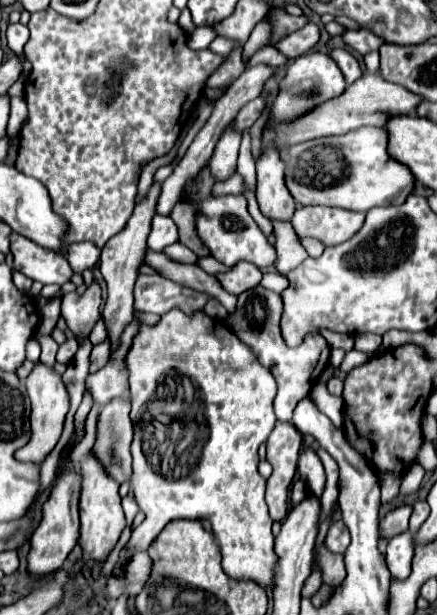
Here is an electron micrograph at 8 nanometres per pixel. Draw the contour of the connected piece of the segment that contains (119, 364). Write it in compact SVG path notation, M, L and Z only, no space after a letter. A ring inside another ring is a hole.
M133 316L133 320L125 326L119 346L111 354L111 360L95 374L89 374L87 378L87 390L93 394L93 400L99 404L109 402L113 396L123 396L129 392L129 382L127 382L127 366L125 366L125 356L131 348L133 338L137 336L141 326L141 320Z

